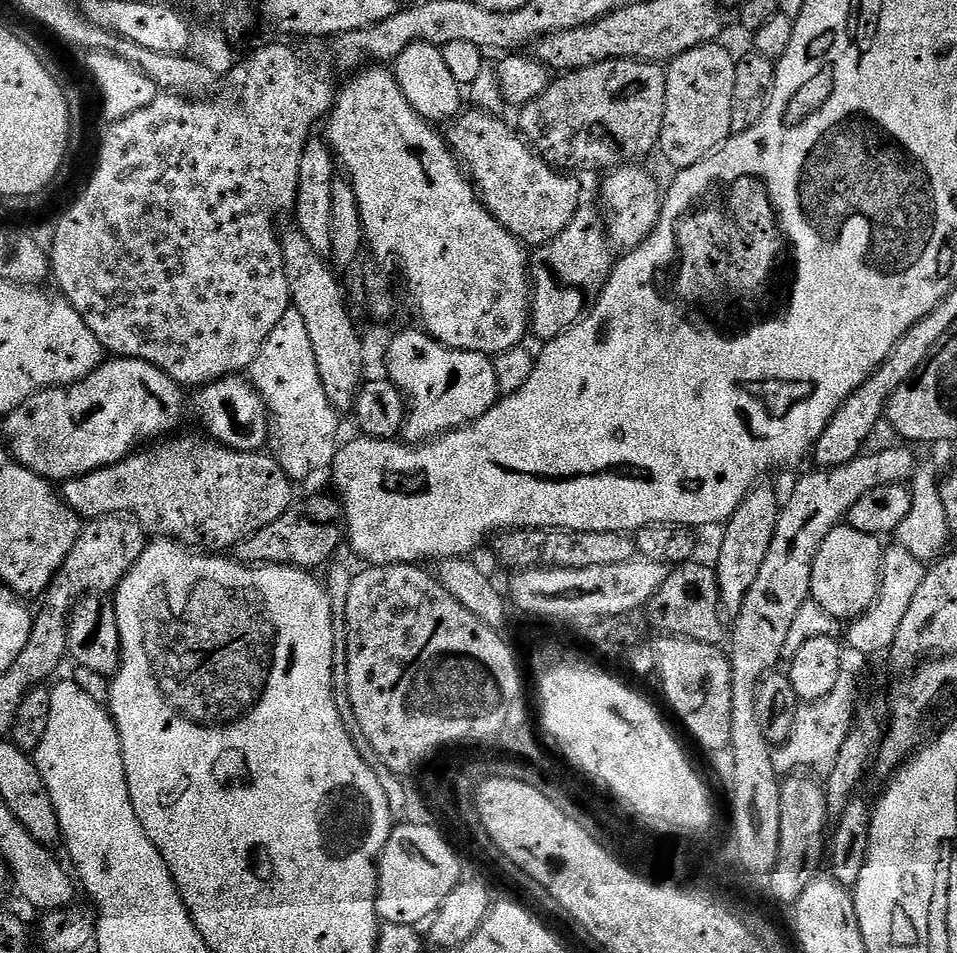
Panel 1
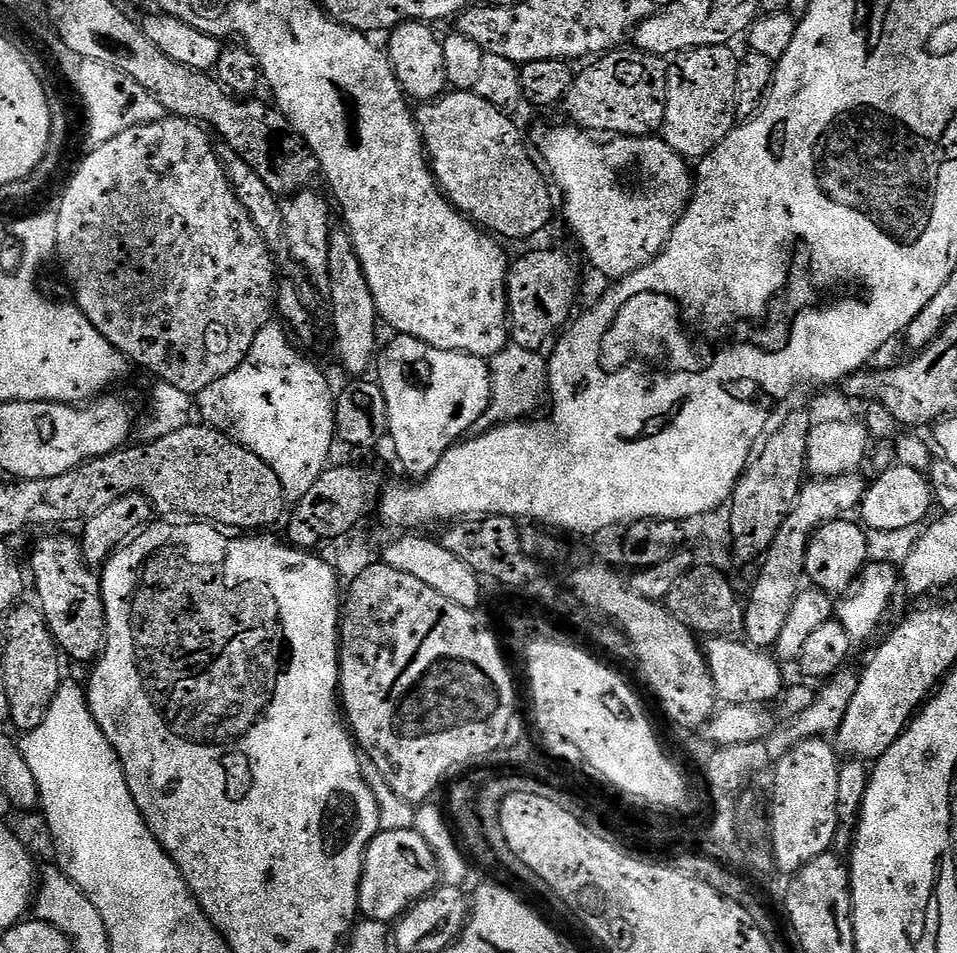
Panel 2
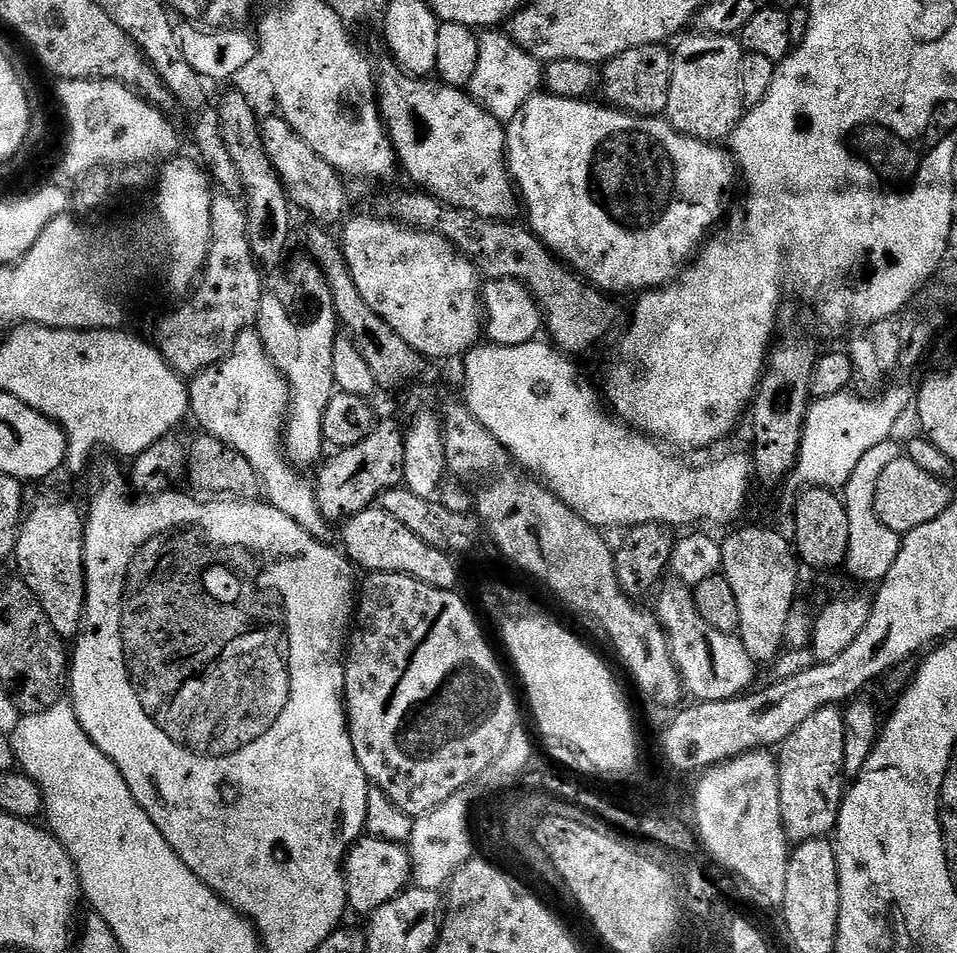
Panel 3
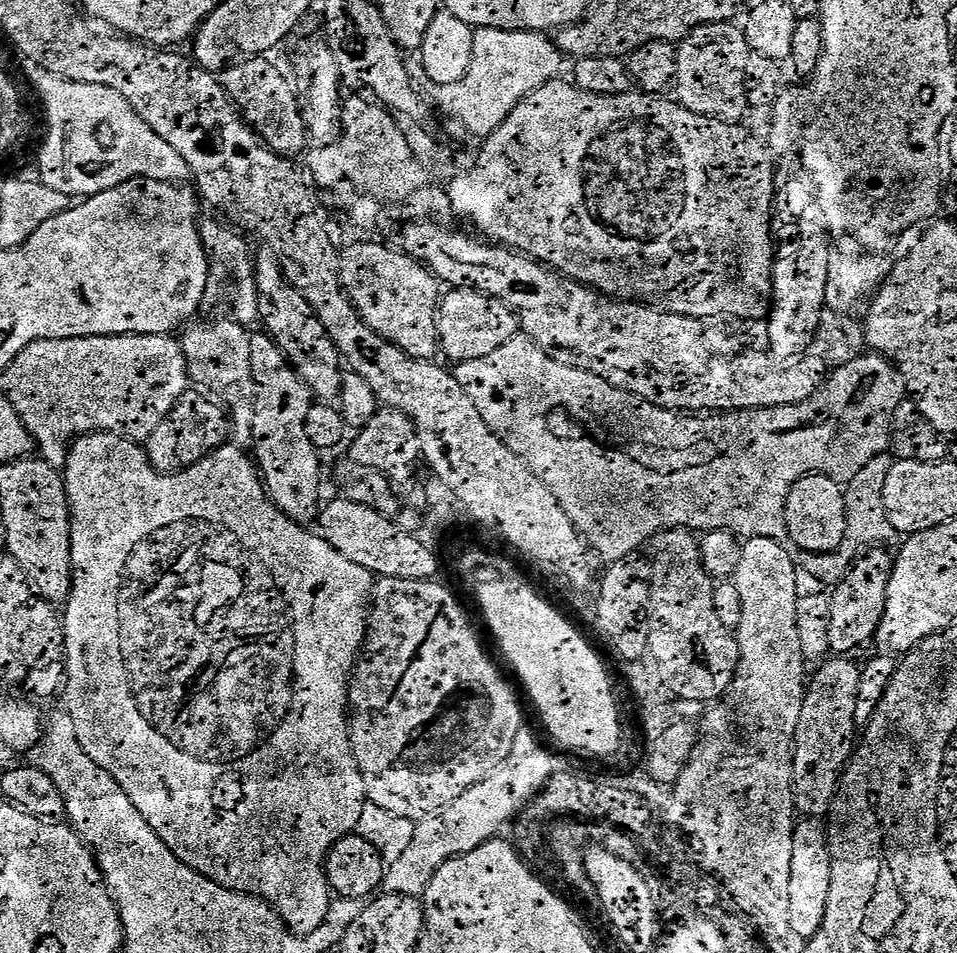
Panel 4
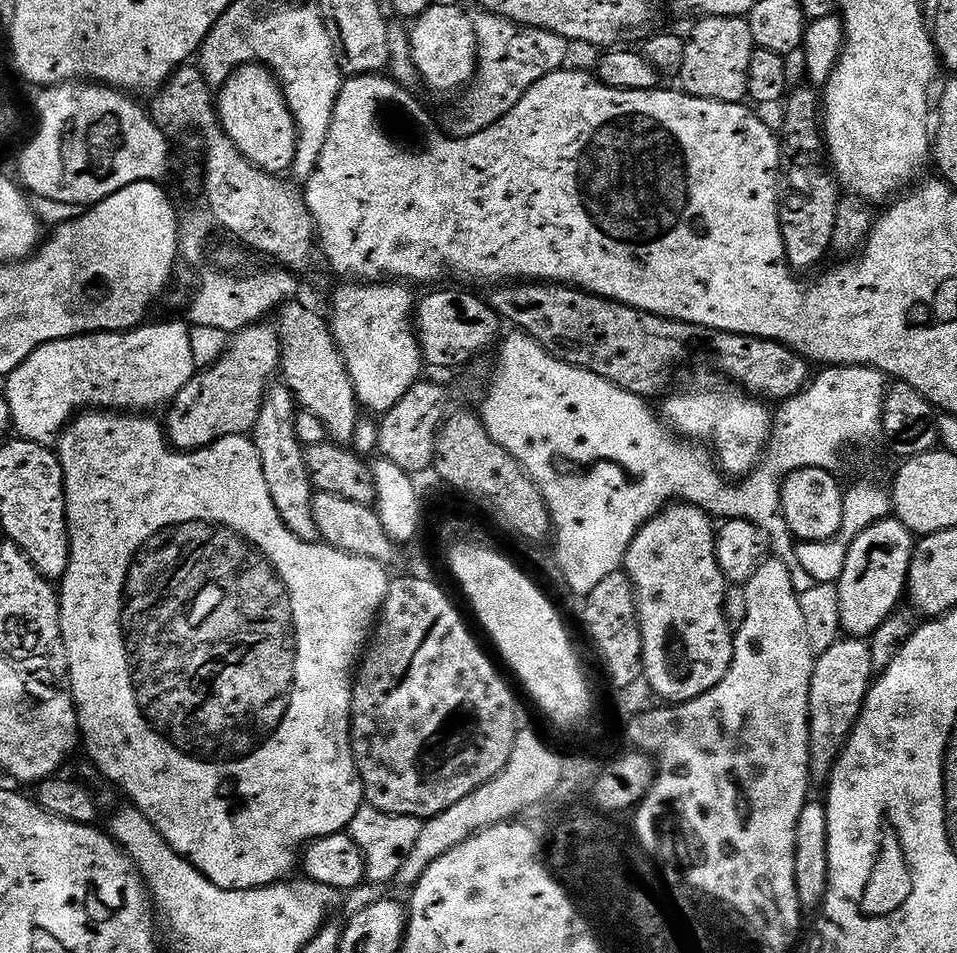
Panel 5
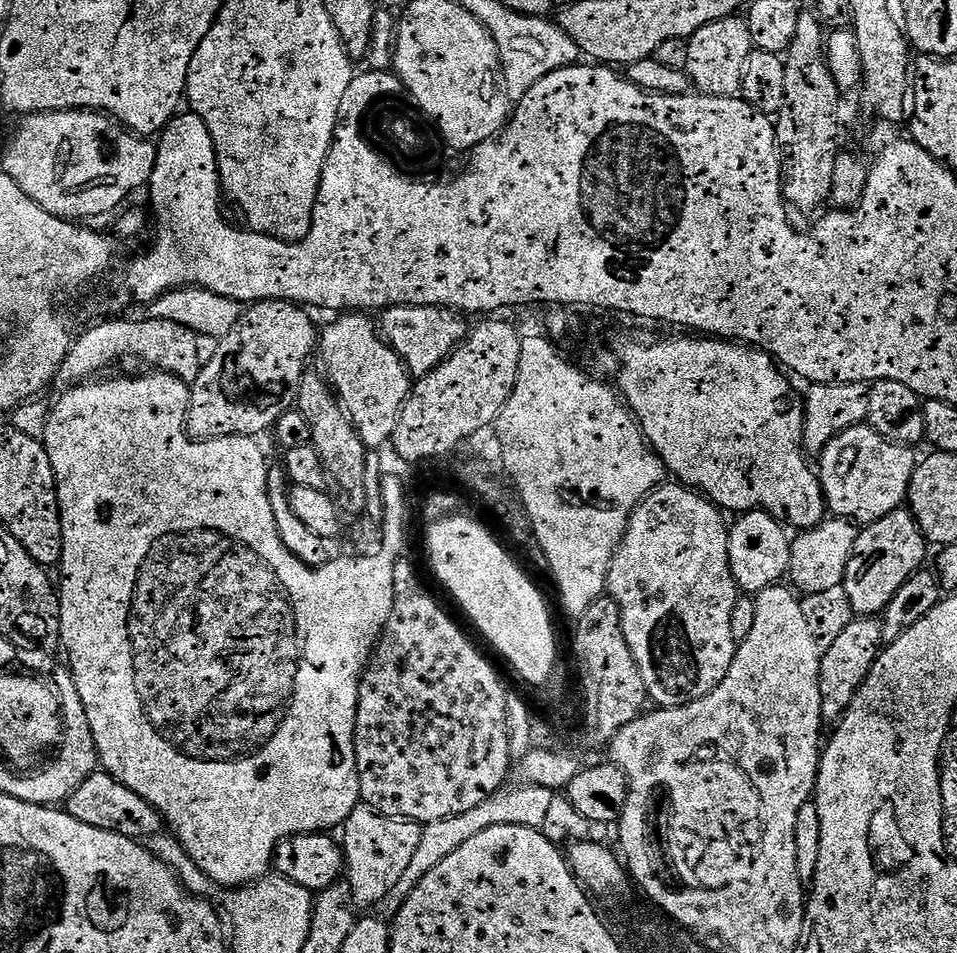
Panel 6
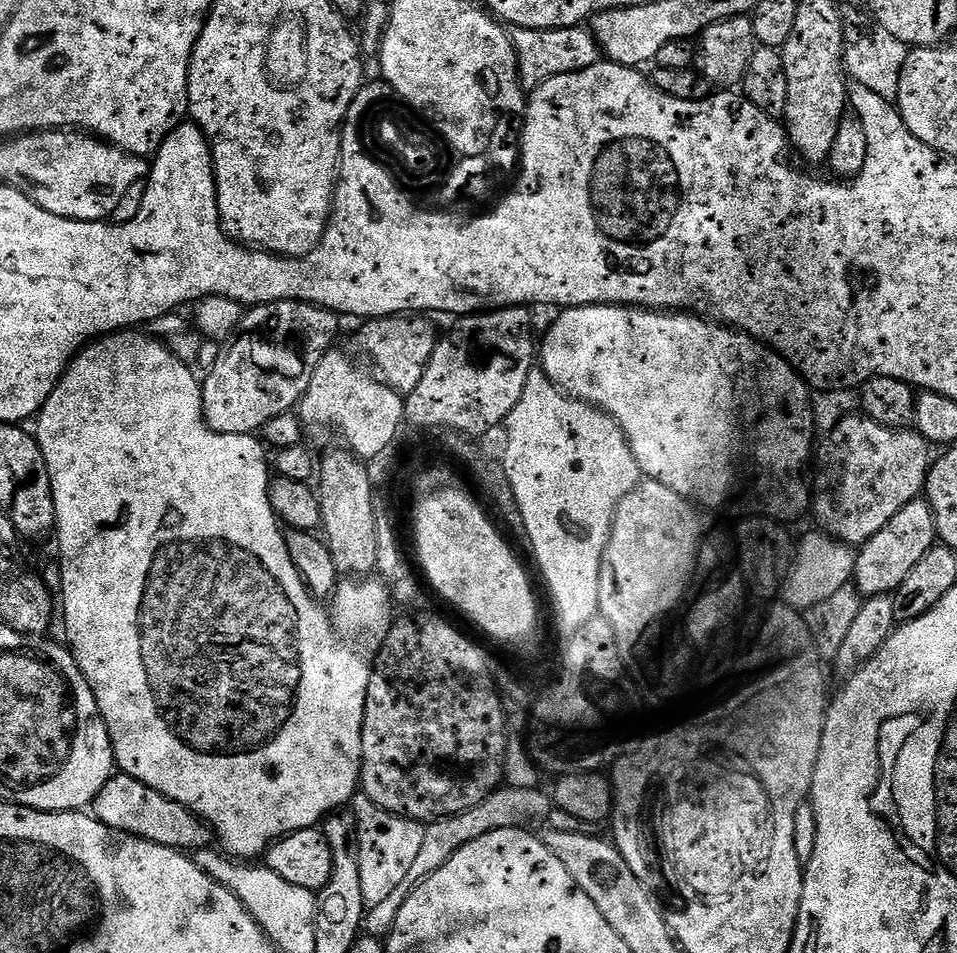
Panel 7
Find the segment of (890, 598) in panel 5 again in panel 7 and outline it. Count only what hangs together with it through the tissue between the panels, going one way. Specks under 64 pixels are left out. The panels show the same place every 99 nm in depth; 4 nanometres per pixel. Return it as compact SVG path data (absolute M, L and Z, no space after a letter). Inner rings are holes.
M917 498L906 502L874 538L870 538L865 544L859 545L856 552L856 570L854 584L865 597L880 596L895 593L900 583L922 562L922 554L930 550L937 543L936 519L932 513L932 506L927 499Z

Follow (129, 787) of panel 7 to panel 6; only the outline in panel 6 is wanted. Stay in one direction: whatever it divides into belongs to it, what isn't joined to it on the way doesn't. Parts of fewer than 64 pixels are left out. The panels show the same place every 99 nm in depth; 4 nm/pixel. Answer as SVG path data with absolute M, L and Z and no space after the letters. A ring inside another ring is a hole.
M103 770L93 772L88 780L69 794L66 811L78 818L78 822L86 822L86 826L110 830L133 838L157 835L162 828L162 817L157 808Z

